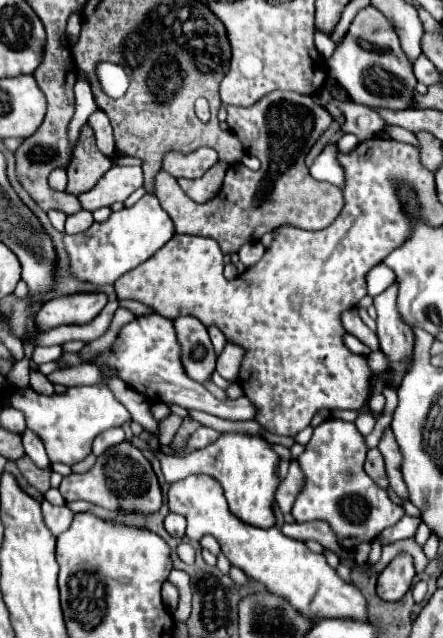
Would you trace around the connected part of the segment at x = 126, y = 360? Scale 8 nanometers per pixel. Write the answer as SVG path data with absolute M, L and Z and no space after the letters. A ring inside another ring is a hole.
M150 312L144 314L136 320L132 320L130 324L122 326L114 344L92 356L90 360L82 360L82 356L76 352L62 352L62 356L56 360L56 364L60 366L60 370L64 368L72 368L76 364L94 364L94 366L108 366L112 370L116 370L118 378L124 380L130 388L134 388L136 392L140 392L144 398L152 400L152 402L164 402L164 404L178 404L186 410L202 410L220 418L228 418L228 420L252 420L256 410L250 404L250 400L246 396L236 398L236 400L216 400L200 382L192 380L182 366L180 360L180 342L176 336L176 328L174 328L174 320L160 316L158 312Z

